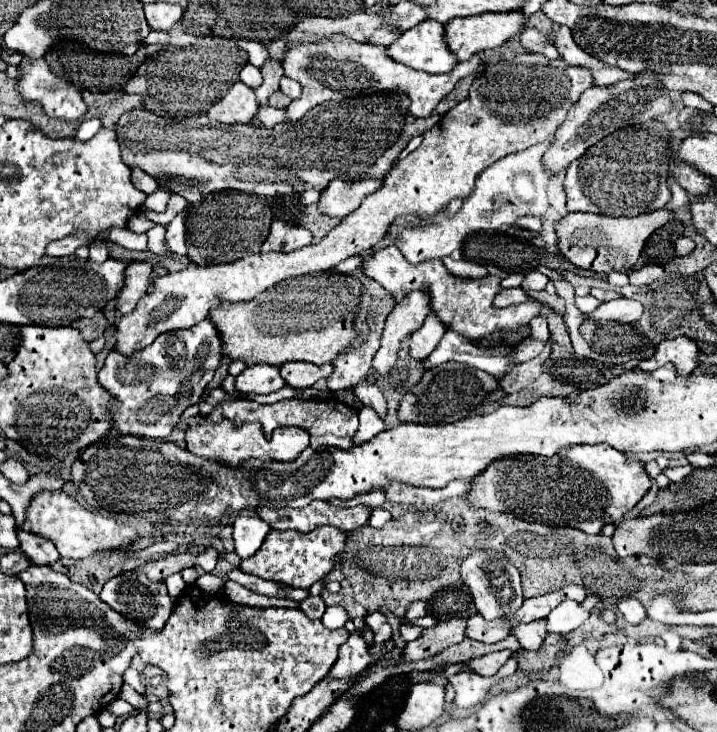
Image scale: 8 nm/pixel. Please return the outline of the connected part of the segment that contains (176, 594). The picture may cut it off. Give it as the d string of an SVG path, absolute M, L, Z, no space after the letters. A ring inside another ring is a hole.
M173 574L173 576L169 576L167 580L165 580L165 586L167 586L167 590L169 590L169 596L171 596L171 600L173 602L177 602L181 596L183 596L183 592L185 592L185 582L183 582L183 578L181 578L181 574Z

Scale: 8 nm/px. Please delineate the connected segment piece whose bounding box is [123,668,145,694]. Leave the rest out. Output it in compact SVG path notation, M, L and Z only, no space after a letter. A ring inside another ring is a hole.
M127 668L125 674L123 674L123 680L125 680L127 684L131 684L139 694L145 694L145 686L141 684L141 678L139 678L139 672L137 672L137 670Z

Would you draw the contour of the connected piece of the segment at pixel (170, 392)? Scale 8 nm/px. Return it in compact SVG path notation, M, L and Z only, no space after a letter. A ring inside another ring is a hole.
M209 318L193 328L161 334L151 346L133 352L133 356L121 356L121 352L111 350L105 360L105 366L99 370L99 384L119 400L117 408L113 408L115 430L141 438L167 438L171 430L179 424L181 414L201 398L203 390L213 380L213 374L221 364L223 356L221 350L223 350L221 334L217 332L217 326Z

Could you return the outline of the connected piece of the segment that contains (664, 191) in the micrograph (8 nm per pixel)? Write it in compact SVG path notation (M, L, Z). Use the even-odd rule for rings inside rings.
M657 120L615 130L567 168L567 210L605 216L637 216L655 208L665 208L671 200L671 192L665 184L669 154L669 132Z

